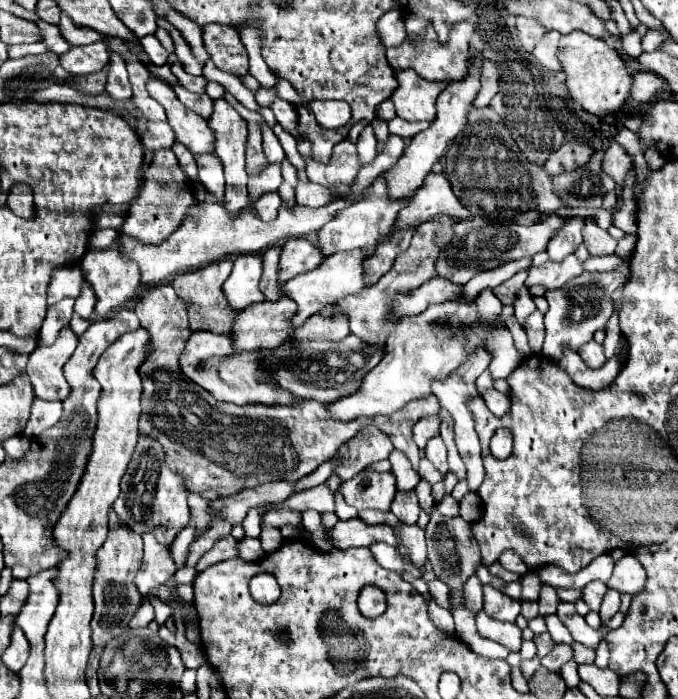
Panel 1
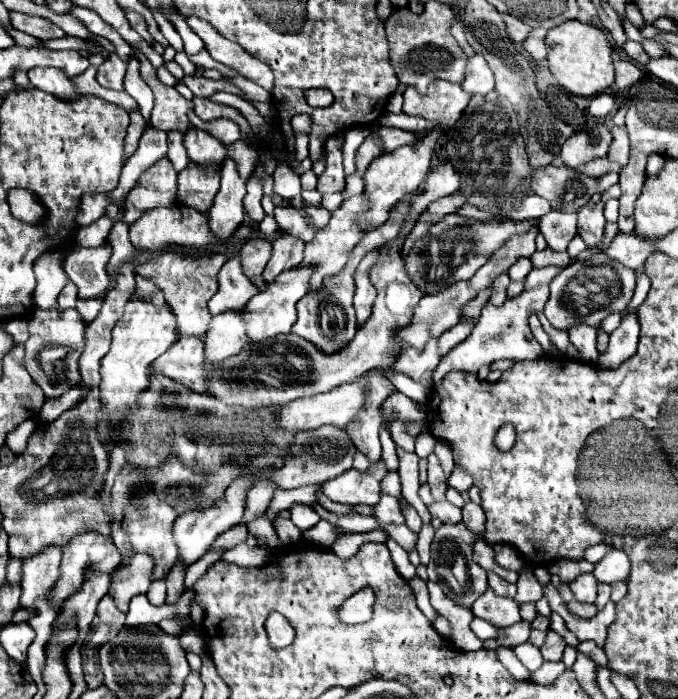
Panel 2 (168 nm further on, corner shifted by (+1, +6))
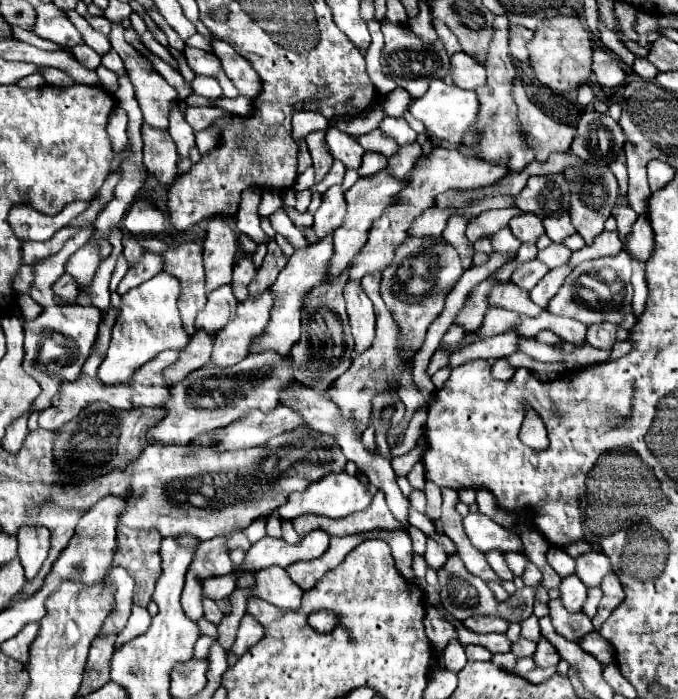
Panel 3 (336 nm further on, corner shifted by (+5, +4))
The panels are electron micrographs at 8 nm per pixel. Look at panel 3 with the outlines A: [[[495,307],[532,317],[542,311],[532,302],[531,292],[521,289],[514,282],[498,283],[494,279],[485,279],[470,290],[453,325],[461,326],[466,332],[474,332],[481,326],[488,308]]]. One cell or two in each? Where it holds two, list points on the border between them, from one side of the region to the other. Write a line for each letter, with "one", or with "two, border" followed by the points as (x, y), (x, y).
A: two, border (498, 283), (495, 283), (487, 292), (486, 304), (488, 307)

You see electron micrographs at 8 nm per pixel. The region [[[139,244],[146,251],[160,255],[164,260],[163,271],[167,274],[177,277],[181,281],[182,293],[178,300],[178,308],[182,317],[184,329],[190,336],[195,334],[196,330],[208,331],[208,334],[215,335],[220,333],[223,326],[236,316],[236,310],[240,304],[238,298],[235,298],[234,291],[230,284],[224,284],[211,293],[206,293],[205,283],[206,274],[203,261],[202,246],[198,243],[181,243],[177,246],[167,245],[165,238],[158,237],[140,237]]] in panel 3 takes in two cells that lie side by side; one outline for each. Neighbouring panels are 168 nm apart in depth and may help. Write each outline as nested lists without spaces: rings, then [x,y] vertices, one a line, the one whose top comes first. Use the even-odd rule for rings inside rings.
[[[140,237],[138,241],[146,251],[162,257],[164,260],[163,271],[177,277],[177,279],[181,281],[182,293],[178,300],[178,308],[180,310],[184,329],[189,334],[189,337],[193,336],[193,334],[195,334],[194,324],[196,314],[205,307],[207,299],[202,246],[198,243],[181,243],[177,246],[167,245],[165,238],[158,239],[158,237]]]
[[[230,284],[208,293],[205,307],[196,314],[195,331],[205,330],[211,335],[220,333],[223,326],[235,318],[239,304]]]

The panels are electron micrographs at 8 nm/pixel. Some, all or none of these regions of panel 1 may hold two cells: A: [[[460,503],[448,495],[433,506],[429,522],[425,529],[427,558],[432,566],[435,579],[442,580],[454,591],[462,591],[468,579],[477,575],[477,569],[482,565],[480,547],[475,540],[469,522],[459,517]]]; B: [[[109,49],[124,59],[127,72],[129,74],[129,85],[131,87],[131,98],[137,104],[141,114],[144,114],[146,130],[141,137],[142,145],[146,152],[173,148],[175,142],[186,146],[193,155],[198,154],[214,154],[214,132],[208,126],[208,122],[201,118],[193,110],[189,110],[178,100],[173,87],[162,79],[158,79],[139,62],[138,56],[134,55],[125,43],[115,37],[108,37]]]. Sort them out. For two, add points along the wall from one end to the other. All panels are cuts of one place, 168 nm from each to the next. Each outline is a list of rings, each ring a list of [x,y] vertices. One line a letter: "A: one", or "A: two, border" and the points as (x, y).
A: two, border (436, 504), (436, 508), (443, 515), (458, 517)
B: two, border (151, 75), (145, 82), (146, 91), (163, 108), (175, 141)

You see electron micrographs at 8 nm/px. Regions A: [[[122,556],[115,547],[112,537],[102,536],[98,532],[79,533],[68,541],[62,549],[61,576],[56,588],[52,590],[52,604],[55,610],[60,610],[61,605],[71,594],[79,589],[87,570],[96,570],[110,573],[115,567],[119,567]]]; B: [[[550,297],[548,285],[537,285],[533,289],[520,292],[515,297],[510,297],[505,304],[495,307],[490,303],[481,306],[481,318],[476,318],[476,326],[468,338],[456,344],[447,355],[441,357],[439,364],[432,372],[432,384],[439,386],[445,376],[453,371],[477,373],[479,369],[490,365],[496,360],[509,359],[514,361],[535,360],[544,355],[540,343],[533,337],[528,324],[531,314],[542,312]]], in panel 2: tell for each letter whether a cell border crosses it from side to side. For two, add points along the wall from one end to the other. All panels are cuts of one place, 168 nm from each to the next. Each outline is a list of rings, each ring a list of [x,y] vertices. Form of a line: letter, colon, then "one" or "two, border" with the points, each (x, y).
A: one
B: one

